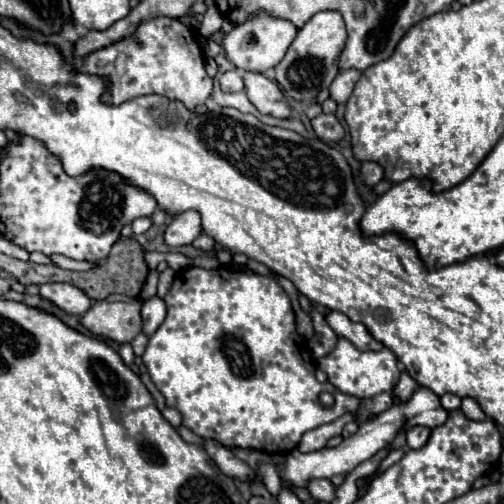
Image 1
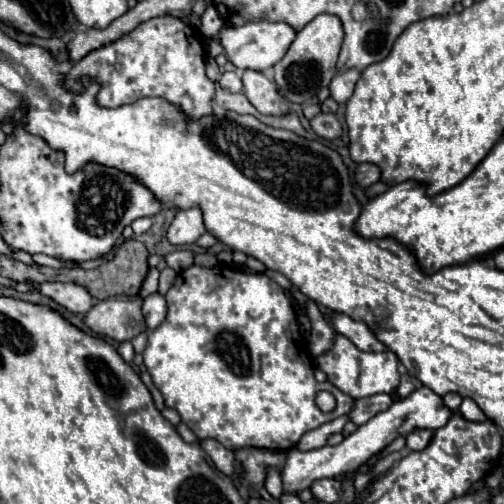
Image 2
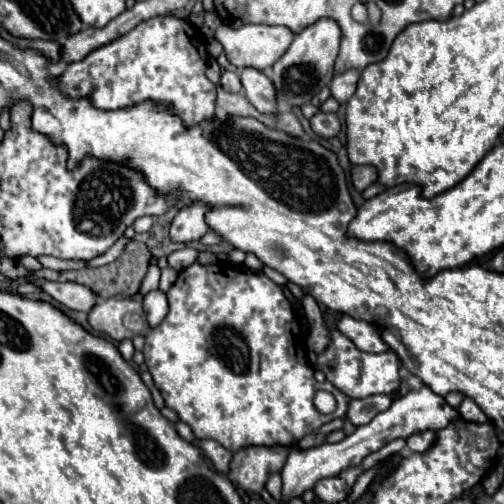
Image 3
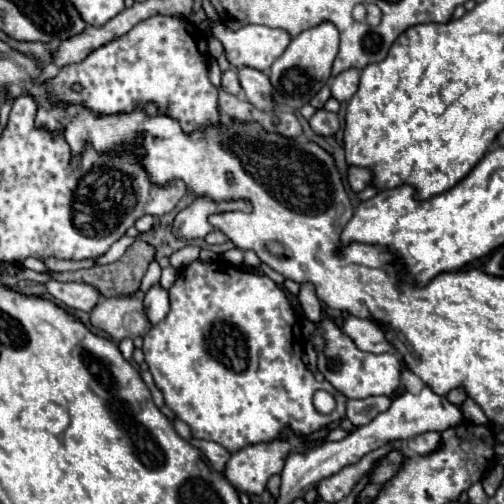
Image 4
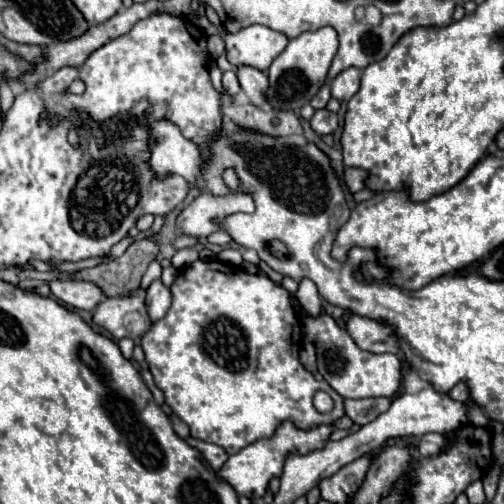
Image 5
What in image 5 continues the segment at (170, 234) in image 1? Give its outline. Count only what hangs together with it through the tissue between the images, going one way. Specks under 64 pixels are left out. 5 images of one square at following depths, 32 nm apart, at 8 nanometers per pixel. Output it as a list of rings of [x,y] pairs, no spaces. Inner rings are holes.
[[[224,172],[224,182],[232,192],[228,196],[208,196],[208,192],[196,196],[192,204],[188,204],[180,216],[176,218],[176,226],[182,234],[194,238],[206,238],[208,234],[216,232],[216,224],[212,220],[216,216],[230,216],[232,212],[254,212],[252,196],[244,196],[244,192],[236,192],[236,174]]]

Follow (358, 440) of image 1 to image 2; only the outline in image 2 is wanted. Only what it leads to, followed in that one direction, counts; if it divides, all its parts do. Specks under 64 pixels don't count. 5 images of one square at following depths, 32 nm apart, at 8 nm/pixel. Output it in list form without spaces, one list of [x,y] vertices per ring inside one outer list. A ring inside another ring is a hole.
[[[422,386],[422,388],[414,390],[408,398],[396,400],[388,410],[376,414],[366,424],[358,426],[358,430],[354,434],[350,434],[348,438],[344,438],[338,446],[322,446],[322,448],[316,448],[316,450],[310,450],[310,452],[300,452],[298,448],[292,448],[288,452],[286,464],[280,470],[282,472],[282,482],[284,482],[284,492],[296,494],[296,492],[308,488],[308,484],[312,484],[312,480],[334,478],[334,476],[354,472],[360,464],[364,464],[374,454],[384,450],[398,434],[406,436],[408,432],[412,432],[412,428],[436,430],[436,428],[440,428],[440,424],[448,422],[448,416],[452,416],[452,412],[448,408],[444,408],[442,398],[436,396],[430,388]]]

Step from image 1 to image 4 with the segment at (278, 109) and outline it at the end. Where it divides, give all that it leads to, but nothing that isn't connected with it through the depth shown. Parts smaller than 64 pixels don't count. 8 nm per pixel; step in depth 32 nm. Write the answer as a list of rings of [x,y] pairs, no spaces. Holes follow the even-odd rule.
[[[240,68],[238,78],[250,104],[254,104],[258,110],[274,110],[272,84],[264,72],[256,68]]]

